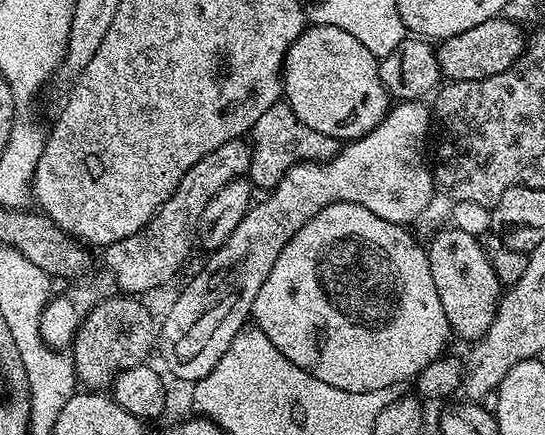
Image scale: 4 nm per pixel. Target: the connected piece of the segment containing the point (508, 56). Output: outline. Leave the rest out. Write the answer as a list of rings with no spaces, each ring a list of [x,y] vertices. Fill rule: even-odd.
[[[495,17],[476,25],[473,29],[464,29],[464,33],[452,35],[437,44],[438,64],[443,76],[451,83],[459,81],[480,81],[496,77],[521,60],[528,47],[527,32],[522,32],[523,24],[505,17]]]

